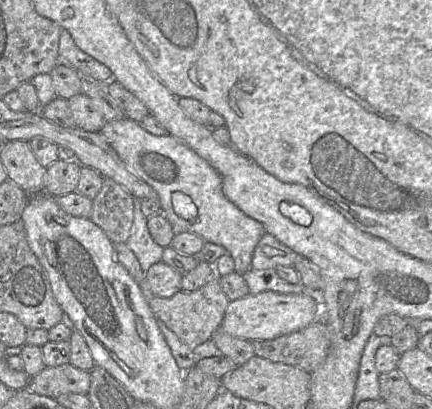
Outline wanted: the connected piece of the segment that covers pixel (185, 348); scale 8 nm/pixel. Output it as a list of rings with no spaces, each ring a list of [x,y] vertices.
[[[158,321],[158,325],[171,349],[178,367],[183,372],[196,368],[198,363],[205,358],[223,355],[213,340],[208,340],[204,344],[190,348],[187,344],[182,342],[174,332],[168,329],[163,322]]]

